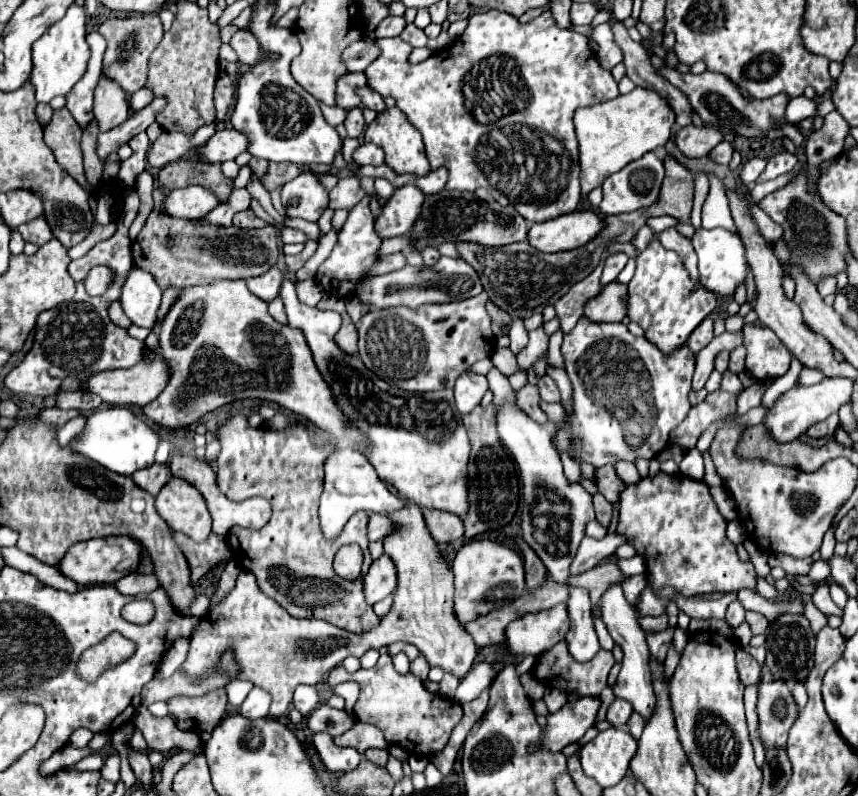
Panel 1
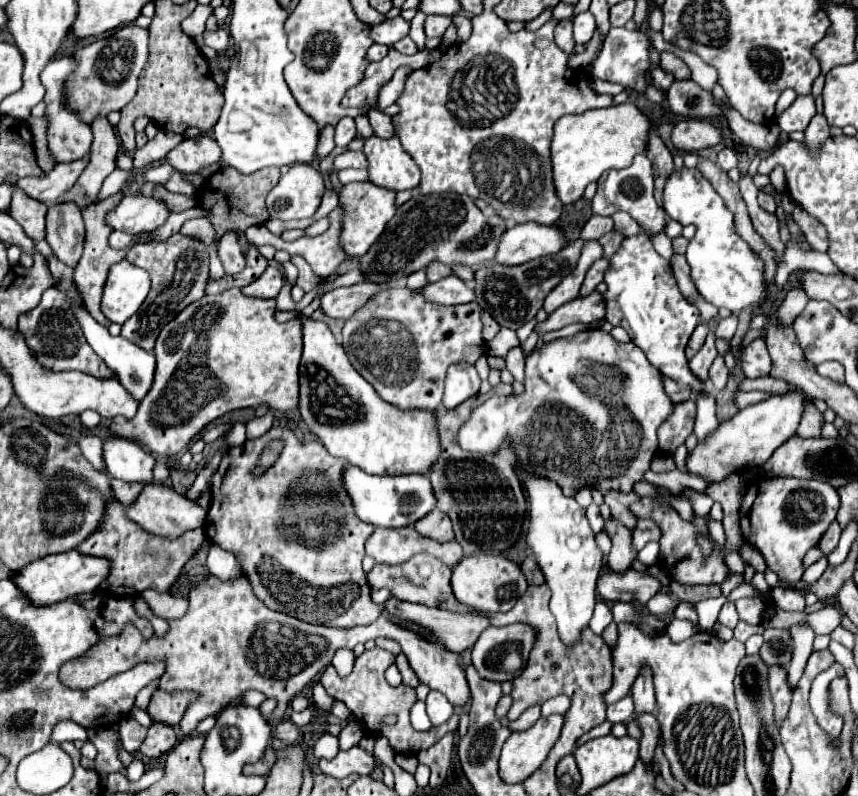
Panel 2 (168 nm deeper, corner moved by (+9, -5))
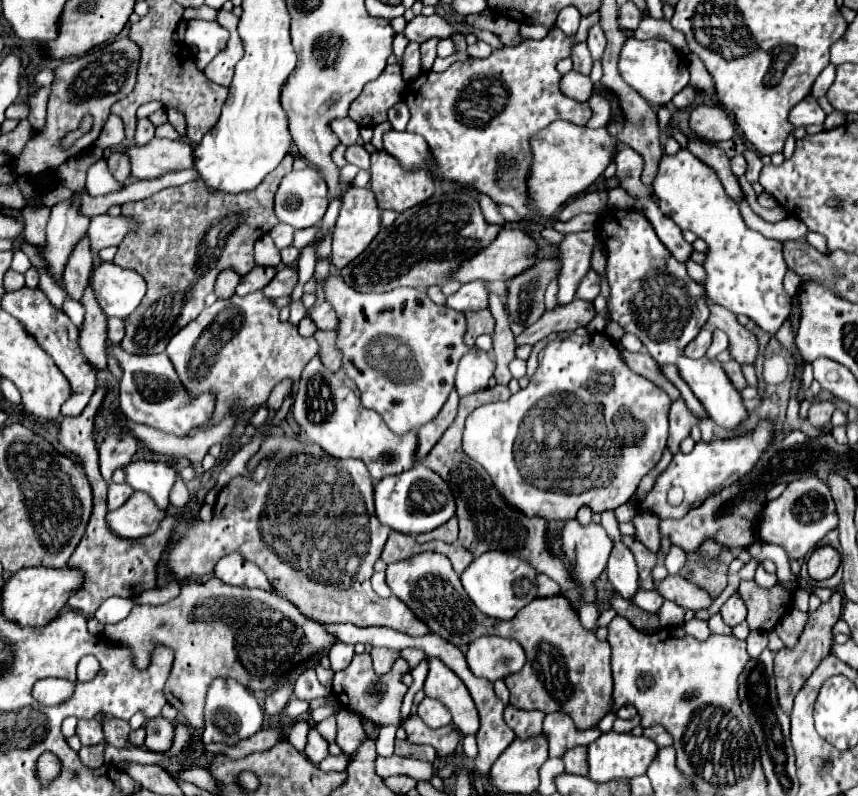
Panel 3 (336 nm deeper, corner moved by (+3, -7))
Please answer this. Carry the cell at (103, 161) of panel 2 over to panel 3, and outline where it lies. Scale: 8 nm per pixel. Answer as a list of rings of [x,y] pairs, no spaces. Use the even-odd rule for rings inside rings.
[[[74,192],[70,200],[62,200],[52,206],[52,216],[46,228],[48,244],[44,252],[48,252],[48,260],[52,260],[54,276],[62,274],[62,268],[80,236],[86,232],[90,218],[80,212],[82,192]]]

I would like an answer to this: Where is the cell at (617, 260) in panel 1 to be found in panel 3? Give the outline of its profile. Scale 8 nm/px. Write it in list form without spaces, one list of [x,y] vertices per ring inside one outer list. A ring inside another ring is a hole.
[[[590,270],[588,276],[584,276],[584,280],[580,282],[580,288],[576,292],[576,298],[592,302],[600,294],[600,280],[602,280],[600,274],[596,270]]]

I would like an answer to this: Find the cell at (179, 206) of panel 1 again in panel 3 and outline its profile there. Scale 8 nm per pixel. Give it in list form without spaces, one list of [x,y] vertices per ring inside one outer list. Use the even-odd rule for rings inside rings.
[[[122,214],[94,216],[88,226],[94,256],[106,246],[118,246],[128,234],[134,234],[134,232],[138,232],[138,222],[132,220],[132,216],[122,216]]]

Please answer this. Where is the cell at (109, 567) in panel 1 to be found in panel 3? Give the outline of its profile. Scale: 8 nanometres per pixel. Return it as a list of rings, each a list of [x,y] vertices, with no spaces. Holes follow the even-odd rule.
[[[24,568],[4,584],[4,614],[22,626],[44,626],[62,612],[66,600],[78,592],[82,584],[84,572],[80,572],[80,568]]]

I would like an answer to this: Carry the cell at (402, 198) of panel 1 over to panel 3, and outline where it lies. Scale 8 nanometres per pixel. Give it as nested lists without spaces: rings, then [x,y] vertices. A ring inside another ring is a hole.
[[[350,186],[342,196],[340,216],[332,232],[332,266],[336,270],[342,270],[346,264],[350,264],[356,256],[360,256],[368,248],[368,244],[376,238],[378,232],[380,232],[380,208],[376,196],[372,194],[370,188]]]

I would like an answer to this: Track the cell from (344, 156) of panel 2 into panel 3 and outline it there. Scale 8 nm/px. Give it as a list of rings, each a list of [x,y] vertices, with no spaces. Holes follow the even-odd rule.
[[[354,144],[354,146],[348,146],[346,150],[346,160],[348,164],[356,164],[358,168],[362,170],[370,170],[370,154],[364,146],[360,144]]]

